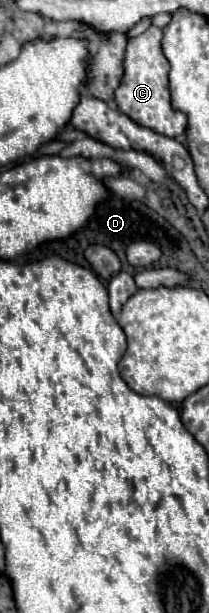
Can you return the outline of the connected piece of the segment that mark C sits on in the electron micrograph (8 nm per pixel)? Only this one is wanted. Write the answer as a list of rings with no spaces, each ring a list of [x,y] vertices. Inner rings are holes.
[[[150,27],[142,35],[128,39],[126,53],[124,53],[124,65],[122,65],[124,77],[120,81],[120,87],[114,91],[114,101],[118,105],[118,111],[128,115],[138,125],[176,139],[184,135],[188,119],[184,113],[172,109],[170,105],[170,91],[168,91],[170,63],[162,53],[160,41],[162,41],[162,29],[158,27]]]

